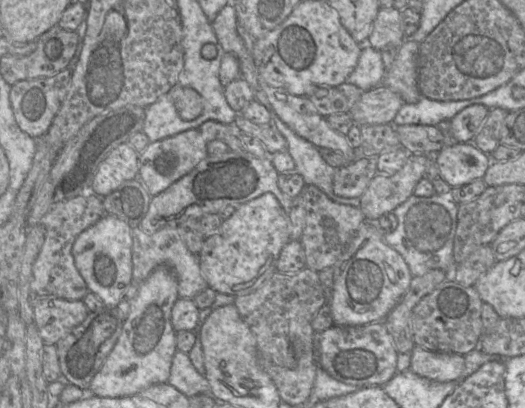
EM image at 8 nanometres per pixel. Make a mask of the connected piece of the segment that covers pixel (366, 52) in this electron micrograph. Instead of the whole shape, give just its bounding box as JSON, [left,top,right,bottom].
[345,45,385,91]

